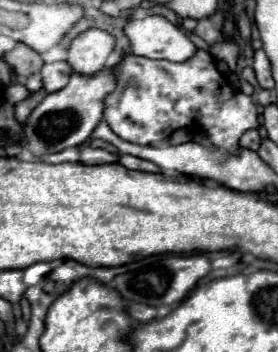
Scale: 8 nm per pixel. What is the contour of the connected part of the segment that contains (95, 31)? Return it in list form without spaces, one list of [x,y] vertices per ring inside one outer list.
[[[90,28],[74,38],[68,48],[68,64],[74,72],[92,76],[106,66],[108,54],[114,50],[116,38],[100,28]]]

